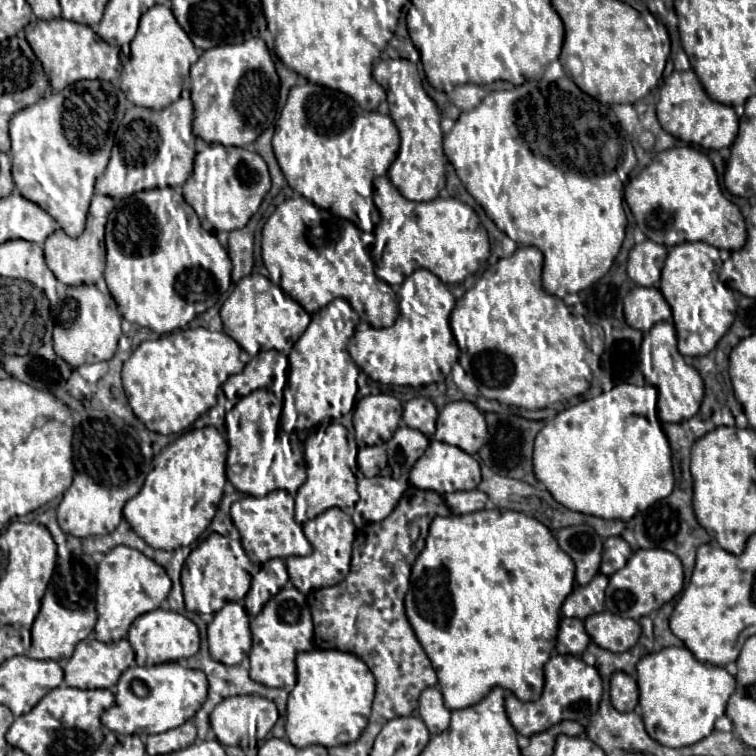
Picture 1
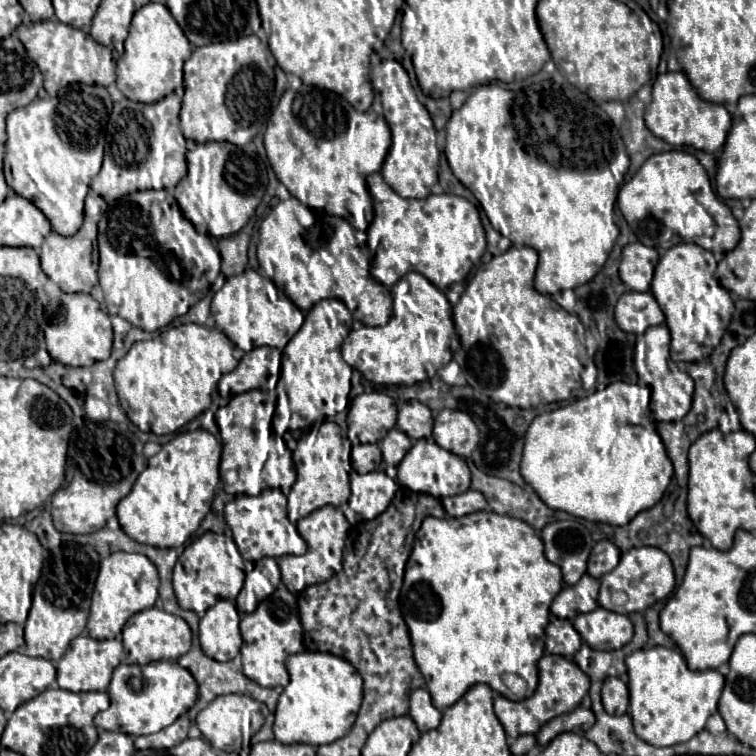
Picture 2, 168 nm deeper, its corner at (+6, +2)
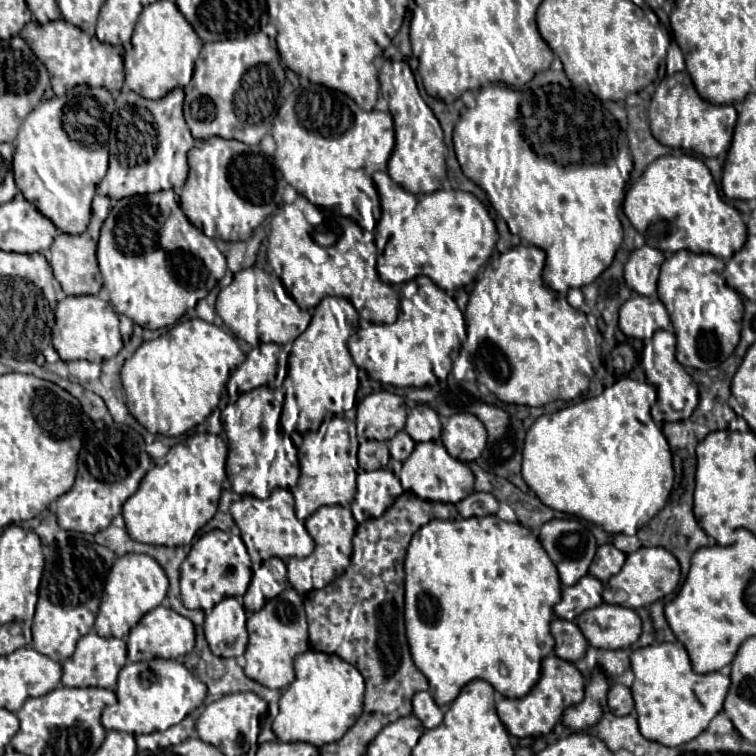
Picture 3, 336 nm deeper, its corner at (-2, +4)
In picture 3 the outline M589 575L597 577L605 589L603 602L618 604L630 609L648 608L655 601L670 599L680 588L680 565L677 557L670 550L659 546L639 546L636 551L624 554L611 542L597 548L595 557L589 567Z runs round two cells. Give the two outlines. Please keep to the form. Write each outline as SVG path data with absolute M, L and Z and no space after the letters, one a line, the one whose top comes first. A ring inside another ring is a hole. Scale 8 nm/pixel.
M606 542L597 548L595 557L589 567L589 575L597 577L602 584L607 584L613 575L621 571L626 561L627 554L615 547L611 542Z
M639 546L633 553L627 554L626 561L621 571L617 575L608 580L602 594L603 602L608 604L618 604L630 609L648 608L655 601L662 599L670 599L670 597L680 588L680 565L678 565L677 557L674 557L670 550L659 546Z

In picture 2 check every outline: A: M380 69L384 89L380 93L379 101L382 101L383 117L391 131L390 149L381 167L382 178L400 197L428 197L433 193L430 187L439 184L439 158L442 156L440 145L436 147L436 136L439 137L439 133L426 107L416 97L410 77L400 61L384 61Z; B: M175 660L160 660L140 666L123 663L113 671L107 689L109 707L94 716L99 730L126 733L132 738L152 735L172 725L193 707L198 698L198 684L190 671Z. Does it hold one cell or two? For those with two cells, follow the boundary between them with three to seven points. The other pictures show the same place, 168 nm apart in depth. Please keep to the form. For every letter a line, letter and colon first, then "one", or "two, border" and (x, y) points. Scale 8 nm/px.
A: one
B: one

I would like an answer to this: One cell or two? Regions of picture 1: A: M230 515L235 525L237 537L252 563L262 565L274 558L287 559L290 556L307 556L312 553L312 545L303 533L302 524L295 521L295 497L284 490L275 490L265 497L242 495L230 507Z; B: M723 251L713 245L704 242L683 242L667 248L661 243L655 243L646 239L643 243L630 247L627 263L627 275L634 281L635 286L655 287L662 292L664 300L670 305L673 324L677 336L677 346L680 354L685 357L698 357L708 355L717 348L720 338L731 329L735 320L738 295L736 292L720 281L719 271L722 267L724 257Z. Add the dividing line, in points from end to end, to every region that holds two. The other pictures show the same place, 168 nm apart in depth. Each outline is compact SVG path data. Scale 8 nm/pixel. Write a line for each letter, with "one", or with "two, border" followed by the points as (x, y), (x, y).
A: one
B: two, border (669, 248), (661, 268), (658, 286)

